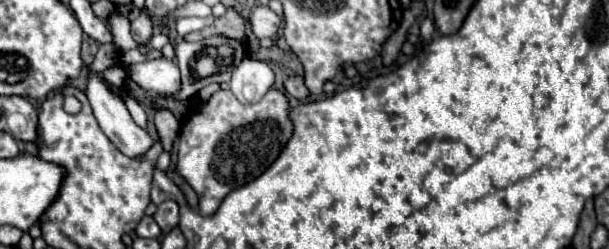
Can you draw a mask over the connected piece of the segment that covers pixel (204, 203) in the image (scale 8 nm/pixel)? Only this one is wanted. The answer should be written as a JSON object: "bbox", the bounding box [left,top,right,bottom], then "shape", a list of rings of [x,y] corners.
{"bbox":[177,89,293,215],"shape":[[[269,89],[259,103],[241,103],[229,91],[217,91],[181,127],[177,173],[195,189],[199,213],[213,215],[223,197],[257,179],[277,159],[293,133],[289,101],[283,91]]]}

